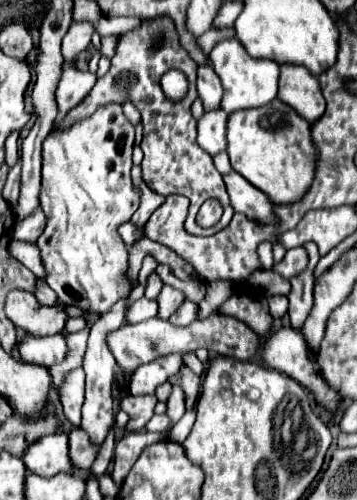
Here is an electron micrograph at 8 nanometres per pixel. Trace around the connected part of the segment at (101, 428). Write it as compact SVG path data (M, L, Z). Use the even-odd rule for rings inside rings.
M147 255L143 261L142 268L139 272L139 284L134 288L128 301L120 300L111 308L111 312L105 312L103 316L97 316L97 320L91 326L89 332L89 346L85 352L83 360L83 370L87 374L87 392L85 392L85 404L83 404L83 420L81 428L89 434L93 444L103 444L109 426L113 424L113 376L115 376L115 358L111 356L111 350L107 348L107 332L113 332L125 322L125 310L127 305L133 304L136 300L144 296L146 281L148 276L155 271L158 262L151 256Z

